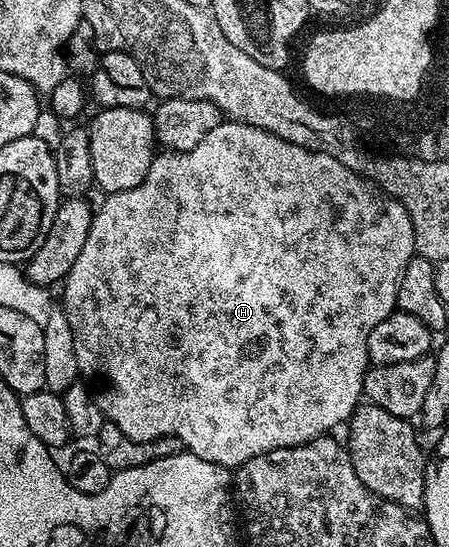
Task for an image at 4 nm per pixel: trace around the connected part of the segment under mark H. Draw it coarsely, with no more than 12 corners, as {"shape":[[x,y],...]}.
{"shape":[[228,120],[62,284],[105,421],[235,470],[352,419],[406,206]]}

